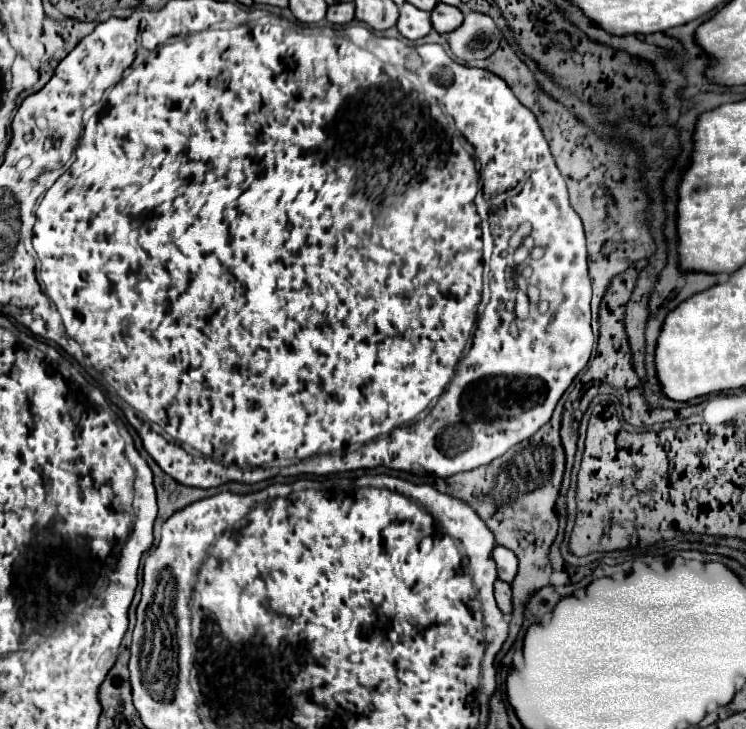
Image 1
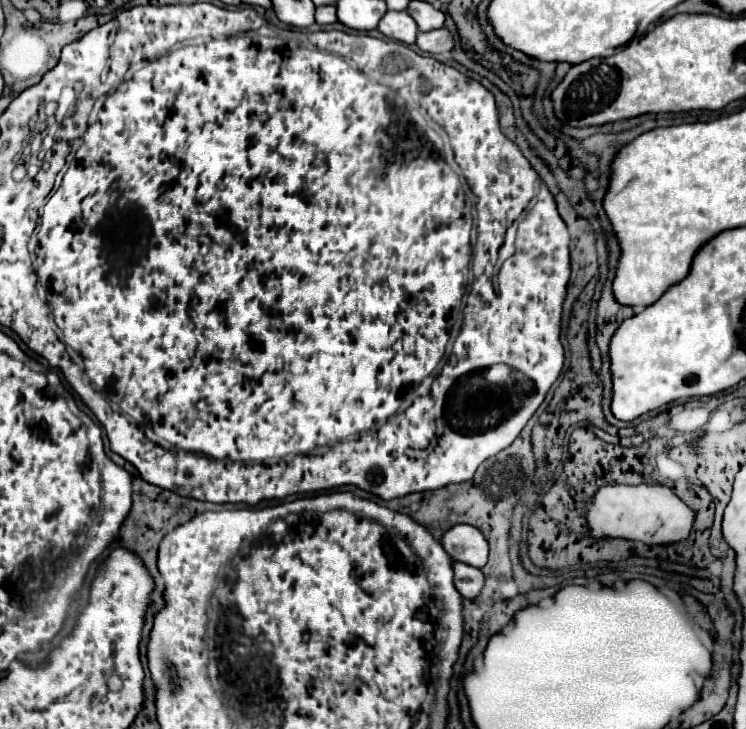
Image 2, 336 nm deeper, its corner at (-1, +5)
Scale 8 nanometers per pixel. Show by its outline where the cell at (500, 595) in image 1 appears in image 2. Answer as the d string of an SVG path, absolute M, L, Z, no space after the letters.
M454 563L454 585L458 587L458 591L462 593L464 599L474 599L482 593L484 589L484 573L476 567L470 567L466 563Z

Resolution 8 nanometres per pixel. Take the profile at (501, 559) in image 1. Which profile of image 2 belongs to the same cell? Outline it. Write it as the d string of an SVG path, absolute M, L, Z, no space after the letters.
M454 525L444 533L442 545L446 545L446 551L456 561L462 561L466 565L482 569L488 563L488 541L476 527Z

